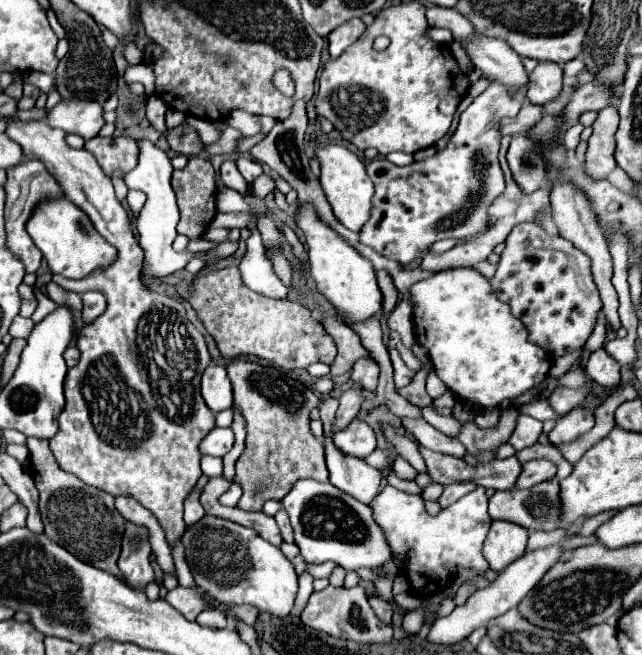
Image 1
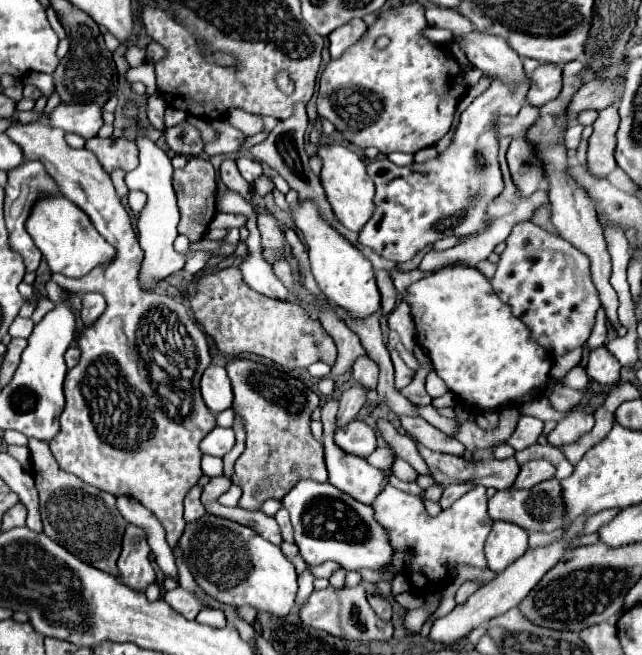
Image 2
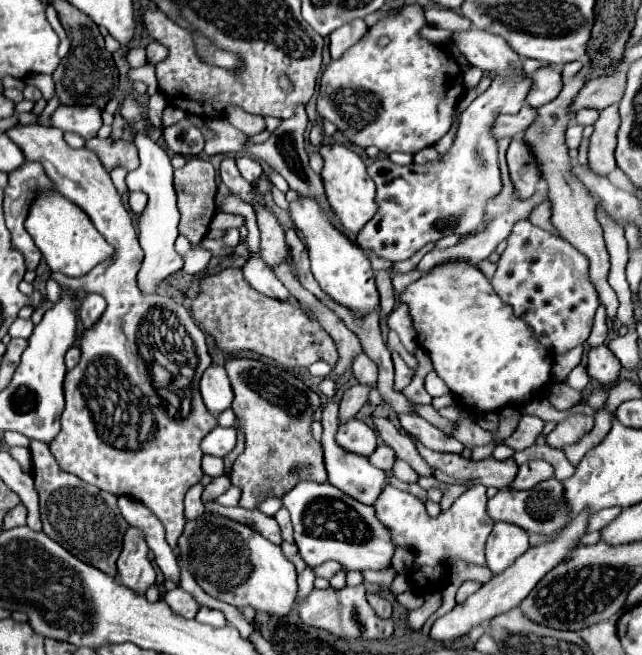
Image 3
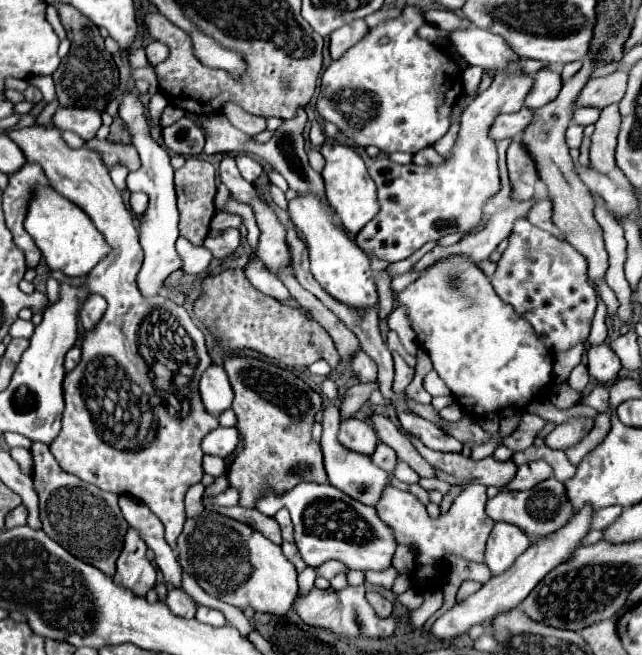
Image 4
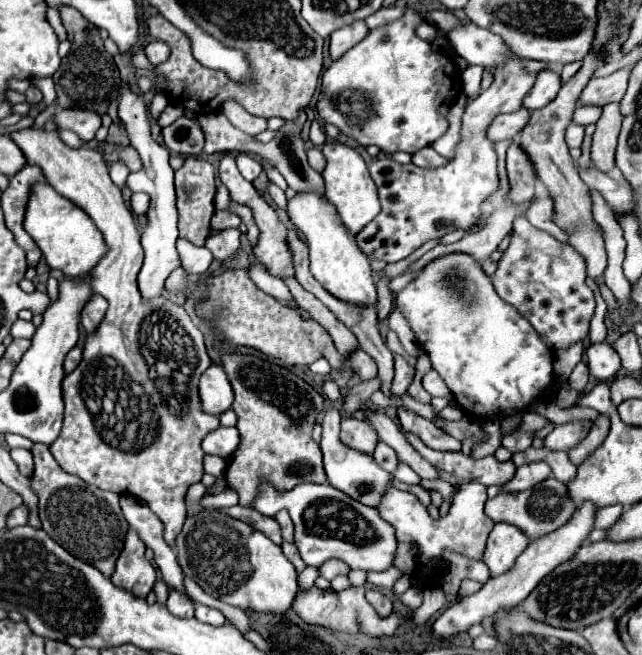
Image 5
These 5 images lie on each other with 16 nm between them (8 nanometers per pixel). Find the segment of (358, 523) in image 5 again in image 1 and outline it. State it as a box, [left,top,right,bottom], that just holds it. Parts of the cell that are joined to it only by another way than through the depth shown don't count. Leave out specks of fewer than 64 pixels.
[262,480,390,570]

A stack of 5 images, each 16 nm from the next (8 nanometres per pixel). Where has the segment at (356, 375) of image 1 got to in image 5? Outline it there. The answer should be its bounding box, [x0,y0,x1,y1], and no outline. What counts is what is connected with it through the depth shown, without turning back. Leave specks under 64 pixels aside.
[350,350,376,382]

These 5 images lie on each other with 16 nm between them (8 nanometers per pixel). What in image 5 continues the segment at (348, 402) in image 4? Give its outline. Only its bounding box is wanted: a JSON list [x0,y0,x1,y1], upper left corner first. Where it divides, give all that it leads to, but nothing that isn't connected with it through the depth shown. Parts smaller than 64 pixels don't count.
[342,378,380,416]

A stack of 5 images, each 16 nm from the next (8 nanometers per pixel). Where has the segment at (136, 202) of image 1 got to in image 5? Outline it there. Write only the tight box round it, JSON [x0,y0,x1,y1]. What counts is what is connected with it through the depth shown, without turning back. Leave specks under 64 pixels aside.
[130,194,148,216]

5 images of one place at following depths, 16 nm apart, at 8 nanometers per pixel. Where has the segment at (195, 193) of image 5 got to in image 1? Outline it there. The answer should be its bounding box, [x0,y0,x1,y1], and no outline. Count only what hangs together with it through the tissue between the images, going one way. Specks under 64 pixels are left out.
[172,156,216,240]

